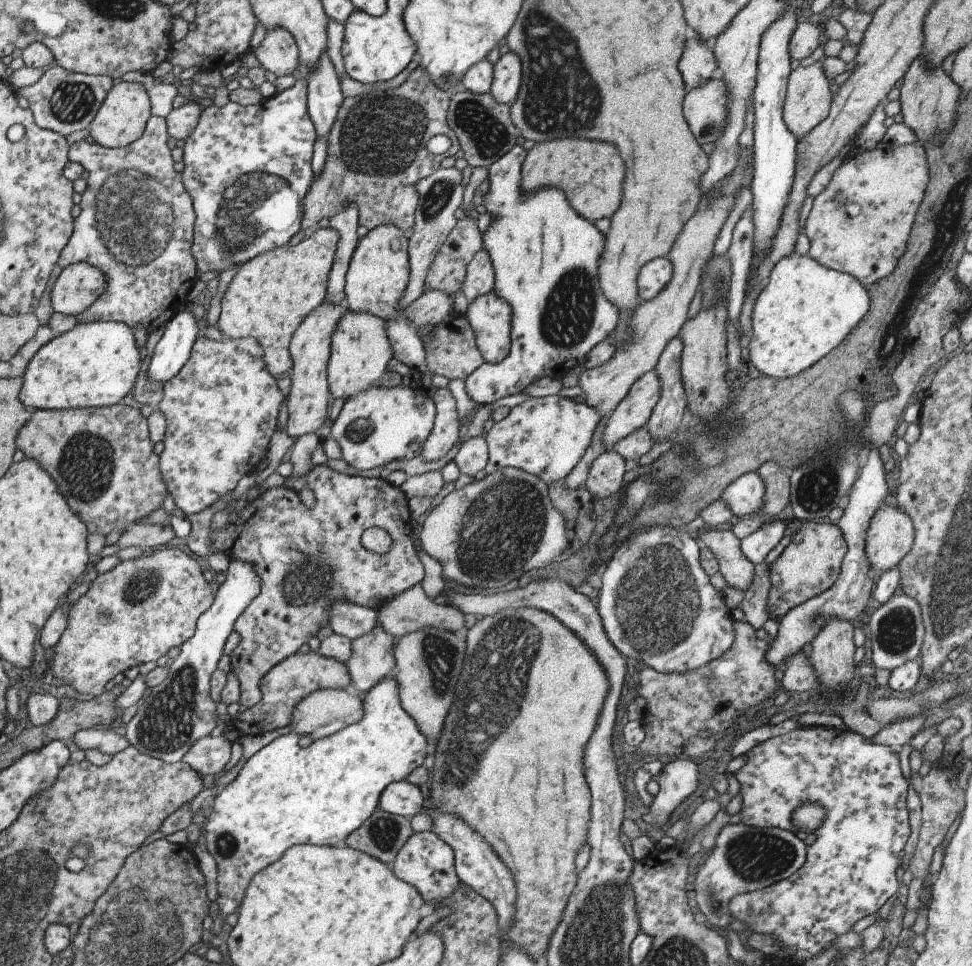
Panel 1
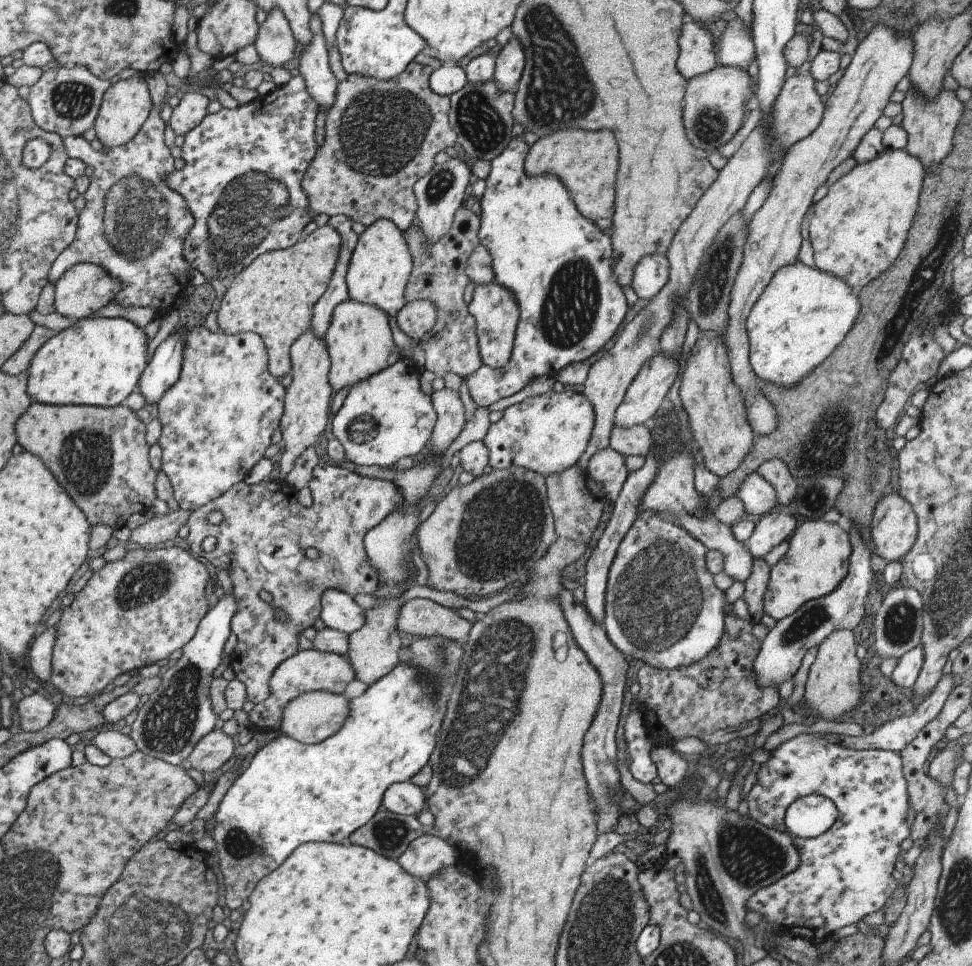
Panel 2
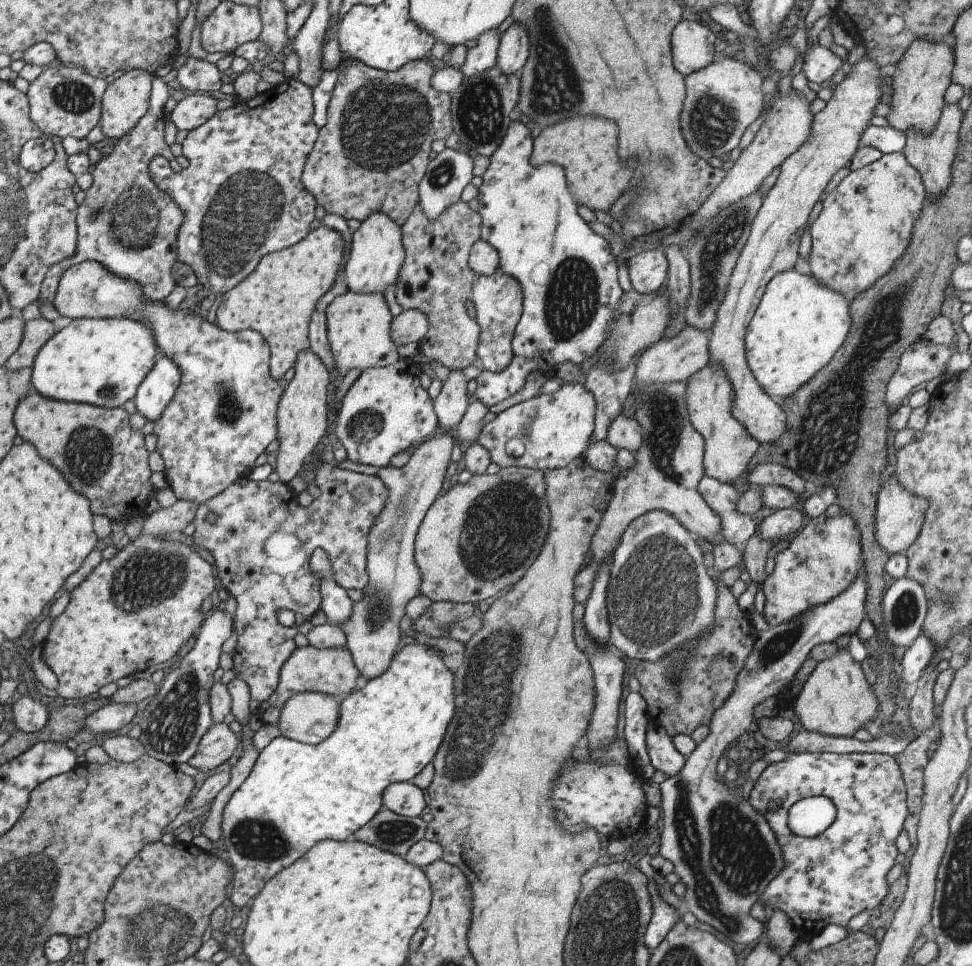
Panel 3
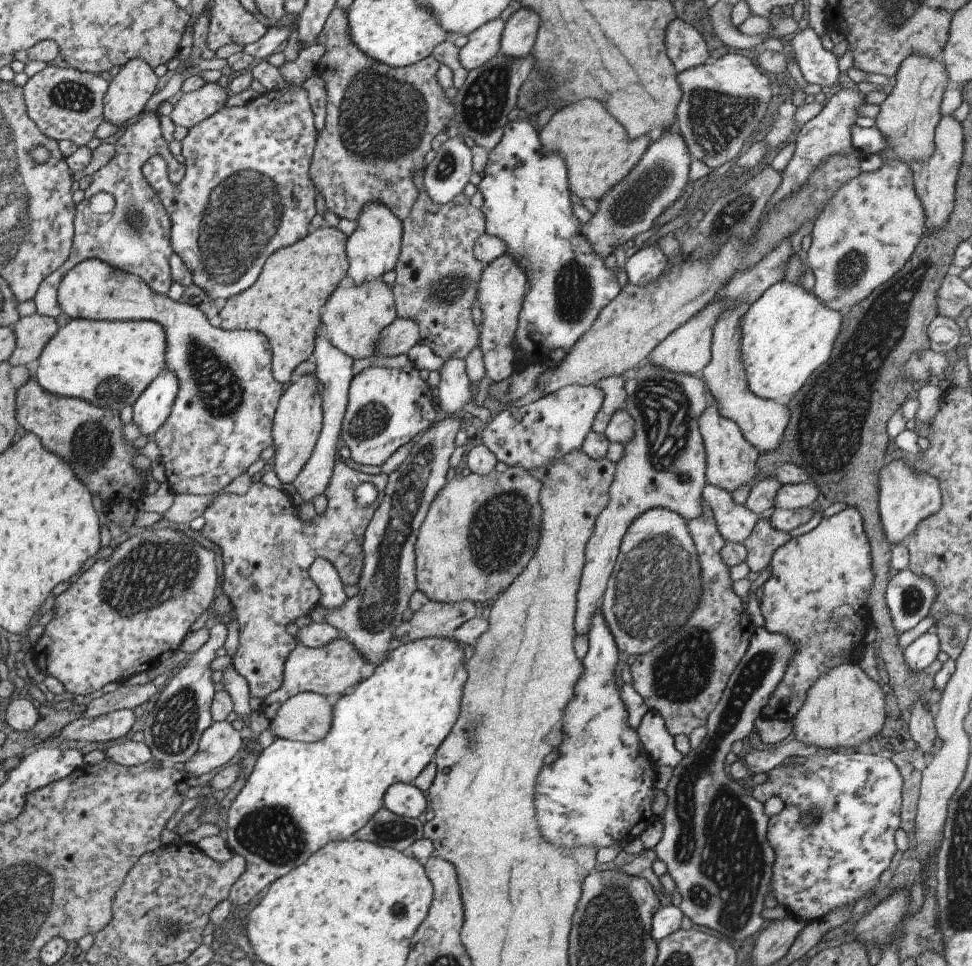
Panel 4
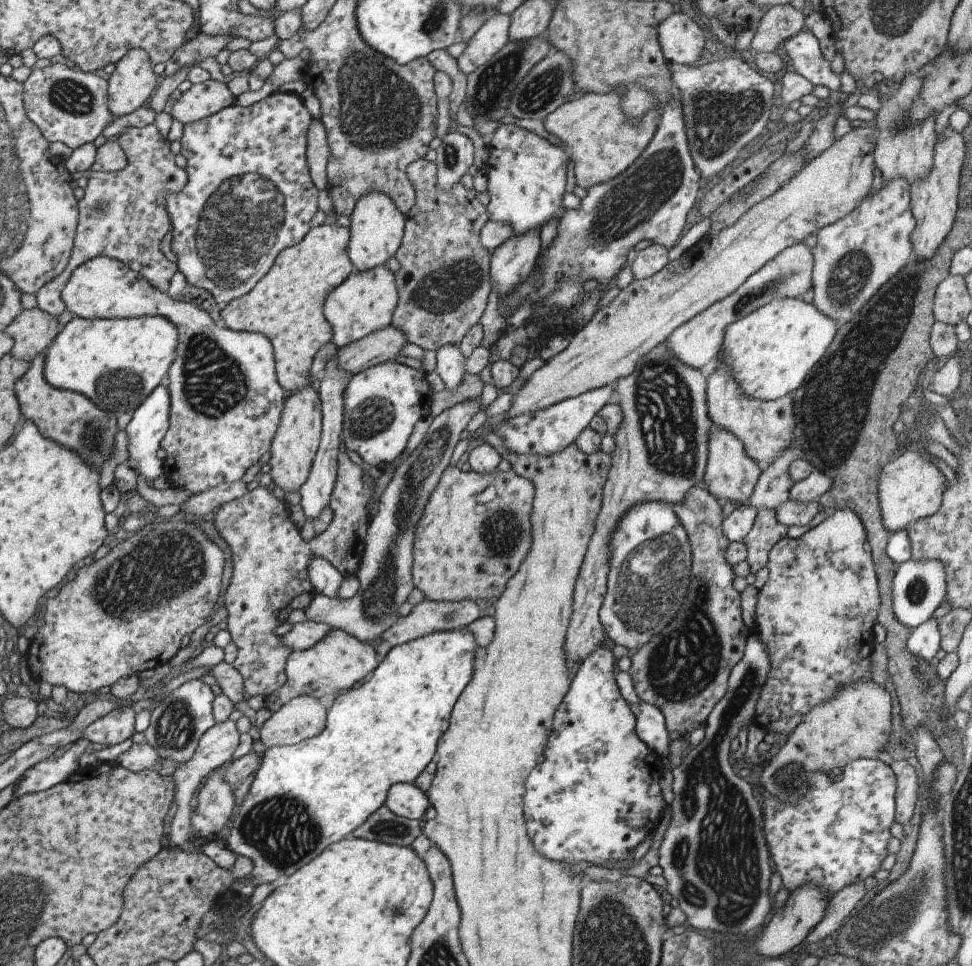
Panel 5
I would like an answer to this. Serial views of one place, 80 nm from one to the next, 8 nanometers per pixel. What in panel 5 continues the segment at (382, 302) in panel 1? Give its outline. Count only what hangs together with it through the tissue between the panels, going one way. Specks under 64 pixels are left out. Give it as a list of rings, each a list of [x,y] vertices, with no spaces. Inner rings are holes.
[[[367,191],[355,201],[348,216],[350,237],[347,249],[353,272],[369,271],[383,265],[396,253],[405,226],[404,215],[384,192]]]

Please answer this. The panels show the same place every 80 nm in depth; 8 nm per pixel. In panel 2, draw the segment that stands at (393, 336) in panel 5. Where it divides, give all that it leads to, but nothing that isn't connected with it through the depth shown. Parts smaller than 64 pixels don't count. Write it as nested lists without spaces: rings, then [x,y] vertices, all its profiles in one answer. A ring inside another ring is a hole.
[[[428,300],[405,303],[396,312],[396,324],[405,336],[418,341],[433,326],[436,317],[434,304]]]

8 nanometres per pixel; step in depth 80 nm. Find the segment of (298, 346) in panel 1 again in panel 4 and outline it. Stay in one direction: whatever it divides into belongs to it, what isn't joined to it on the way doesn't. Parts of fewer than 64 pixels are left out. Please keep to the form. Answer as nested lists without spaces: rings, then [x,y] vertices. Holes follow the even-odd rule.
[[[299,376],[295,383],[284,386],[284,392],[275,408],[272,421],[272,446],[275,449],[275,458],[272,470],[284,488],[295,480],[295,476],[309,459],[322,428],[323,410],[317,383],[319,382],[315,376]]]

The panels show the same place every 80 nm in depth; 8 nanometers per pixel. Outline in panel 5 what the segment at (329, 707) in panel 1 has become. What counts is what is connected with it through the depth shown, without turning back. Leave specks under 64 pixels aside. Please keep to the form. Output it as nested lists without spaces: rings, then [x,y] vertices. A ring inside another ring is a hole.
[[[307,695],[292,698],[263,722],[258,739],[268,749],[313,738],[323,728],[326,710]]]

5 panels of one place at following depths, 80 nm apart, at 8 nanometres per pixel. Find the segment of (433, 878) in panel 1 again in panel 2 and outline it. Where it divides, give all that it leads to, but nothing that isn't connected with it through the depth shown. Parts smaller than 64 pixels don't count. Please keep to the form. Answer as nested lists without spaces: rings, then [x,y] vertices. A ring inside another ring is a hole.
[[[423,834],[412,840],[396,861],[405,872],[426,883],[431,873],[453,865],[455,860],[453,849],[446,842]]]

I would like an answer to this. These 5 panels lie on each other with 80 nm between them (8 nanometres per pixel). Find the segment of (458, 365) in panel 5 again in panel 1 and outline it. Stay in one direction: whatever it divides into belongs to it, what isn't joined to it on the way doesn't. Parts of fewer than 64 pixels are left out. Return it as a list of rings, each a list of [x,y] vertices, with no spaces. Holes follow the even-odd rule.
[[[437,389],[432,395],[435,414],[431,432],[422,444],[419,454],[425,460],[437,460],[457,442],[459,424],[456,402],[445,389]]]

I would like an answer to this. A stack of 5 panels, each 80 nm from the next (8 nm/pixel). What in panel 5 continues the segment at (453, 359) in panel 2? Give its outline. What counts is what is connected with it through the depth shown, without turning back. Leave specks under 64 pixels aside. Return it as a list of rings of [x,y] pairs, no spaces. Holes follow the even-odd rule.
[[[424,156],[406,168],[406,175],[414,190],[414,203],[404,215],[405,226],[395,253],[399,268],[394,272],[394,281],[399,300],[389,326],[400,330],[409,343],[423,350],[436,351],[445,343],[459,344],[465,332],[477,324],[485,310],[492,280],[488,274],[490,250],[480,243],[480,232],[489,218],[486,206],[475,196],[475,189],[455,183],[448,189],[439,190],[436,187],[435,163],[425,160]]]

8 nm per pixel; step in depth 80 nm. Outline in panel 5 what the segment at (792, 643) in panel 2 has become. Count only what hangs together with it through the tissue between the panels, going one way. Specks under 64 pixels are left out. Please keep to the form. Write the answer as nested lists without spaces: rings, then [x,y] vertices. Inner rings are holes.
[[[750,634],[743,656],[730,670],[725,694],[707,715],[703,724],[703,739],[684,752],[677,768],[671,768],[673,800],[669,808],[672,815],[658,848],[658,865],[665,879],[665,890],[677,900],[686,921],[693,928],[743,936],[747,932],[753,932],[765,920],[771,908],[767,900],[769,854],[761,832],[763,810],[753,798],[751,786],[739,775],[736,776],[727,762],[729,740],[736,738],[742,724],[753,723],[754,706],[769,667],[765,642],[760,641],[757,634]]]

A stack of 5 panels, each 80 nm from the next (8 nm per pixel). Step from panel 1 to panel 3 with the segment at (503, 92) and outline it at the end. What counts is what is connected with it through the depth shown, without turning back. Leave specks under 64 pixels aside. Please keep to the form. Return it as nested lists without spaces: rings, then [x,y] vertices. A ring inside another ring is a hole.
[[[513,22],[498,40],[496,66],[501,74],[518,74],[527,61],[527,32],[519,22]]]

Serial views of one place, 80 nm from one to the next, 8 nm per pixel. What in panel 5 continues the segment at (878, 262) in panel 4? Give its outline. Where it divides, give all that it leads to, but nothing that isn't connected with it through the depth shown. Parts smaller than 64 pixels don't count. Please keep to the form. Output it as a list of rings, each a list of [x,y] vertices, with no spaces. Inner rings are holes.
[[[896,177],[881,184],[874,196],[868,193],[860,205],[843,218],[819,229],[817,243],[811,248],[813,306],[837,326],[850,321],[887,280],[913,261],[913,228],[915,216],[911,213],[910,185],[907,180]]]

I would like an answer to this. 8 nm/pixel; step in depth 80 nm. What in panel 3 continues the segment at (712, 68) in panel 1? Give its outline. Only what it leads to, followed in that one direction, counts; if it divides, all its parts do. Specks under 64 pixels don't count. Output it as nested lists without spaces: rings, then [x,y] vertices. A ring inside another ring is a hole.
[[[680,20],[678,24],[675,24],[675,28],[671,32],[670,40],[674,70],[685,77],[691,72],[697,72],[697,70],[709,66],[717,57],[717,53],[714,52],[713,48],[715,39],[713,32],[701,22],[697,20]]]

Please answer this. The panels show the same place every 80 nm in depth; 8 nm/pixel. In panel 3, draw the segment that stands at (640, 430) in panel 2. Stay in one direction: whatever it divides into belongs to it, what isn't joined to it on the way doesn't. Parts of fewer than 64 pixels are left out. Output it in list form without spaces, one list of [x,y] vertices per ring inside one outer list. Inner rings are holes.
[[[619,414],[607,428],[605,441],[616,450],[635,453],[641,446],[641,430],[634,418],[625,418]]]

